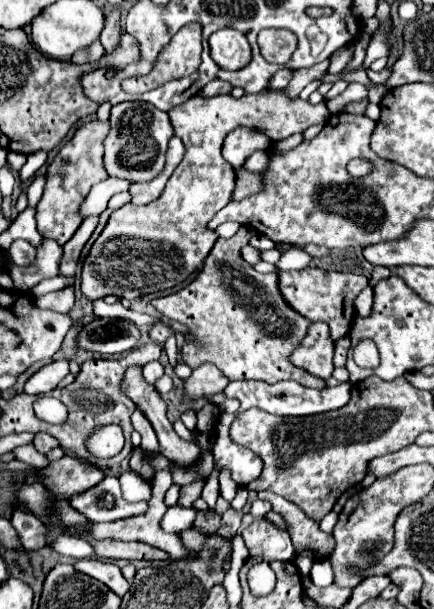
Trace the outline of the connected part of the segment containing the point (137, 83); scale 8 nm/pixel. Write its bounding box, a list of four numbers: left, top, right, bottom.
[122,23,201,94]

